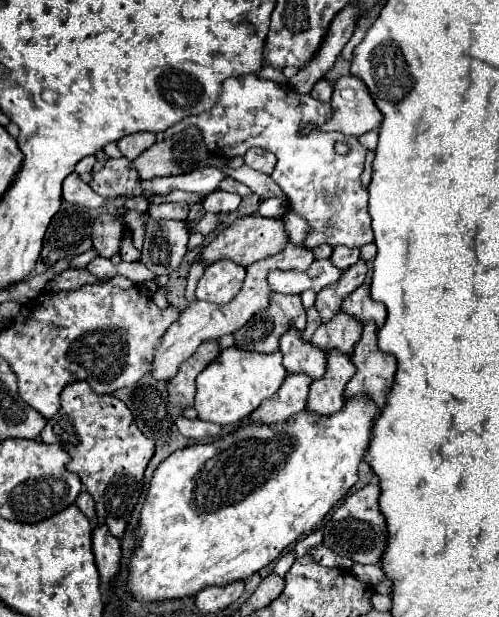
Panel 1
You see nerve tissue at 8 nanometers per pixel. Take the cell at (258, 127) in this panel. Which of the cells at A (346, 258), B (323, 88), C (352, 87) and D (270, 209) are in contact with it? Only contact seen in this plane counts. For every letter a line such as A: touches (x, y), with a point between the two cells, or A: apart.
A: touches (346, 245)
B: touches (317, 99)
C: touches (338, 132)
D: touches (288, 203)

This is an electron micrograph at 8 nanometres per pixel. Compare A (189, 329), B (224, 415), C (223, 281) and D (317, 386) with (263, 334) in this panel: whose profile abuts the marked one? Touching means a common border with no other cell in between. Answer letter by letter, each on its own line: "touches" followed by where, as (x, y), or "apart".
A: touches (253, 314)
B: touches (255, 351)
C: apart
D: apart

